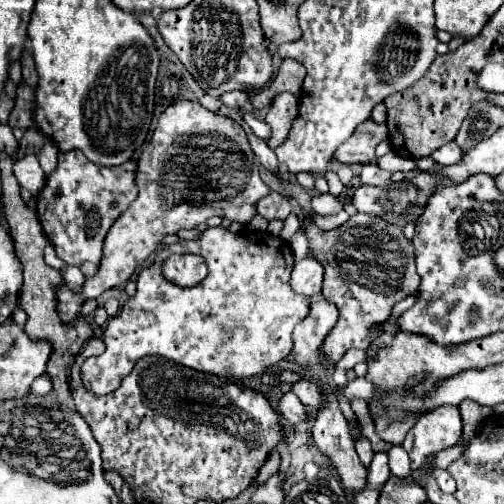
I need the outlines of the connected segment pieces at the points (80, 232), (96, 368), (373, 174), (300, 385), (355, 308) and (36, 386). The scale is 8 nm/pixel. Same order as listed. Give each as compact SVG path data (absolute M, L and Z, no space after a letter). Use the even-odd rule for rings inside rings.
M81 150L59 152L57 168L47 174L47 182L37 196L37 216L43 232L65 264L77 266L85 276L97 274L103 254L103 240L111 224L137 198L137 162L123 166L95 166Z
M217 226L207 228L199 240L183 240L173 246L163 246L157 252L153 264L139 272L137 294L125 302L115 318L109 320L103 336L107 350L101 356L93 356L83 362L81 380L85 388L93 394L109 394L117 390L121 386L121 380L133 370L135 362L147 354L165 356L193 370L227 378L249 378L253 374L265 372L271 366L277 366L291 354L291 332L295 324L299 324L307 316L307 310L311 306L311 298L295 294L289 286L293 264L295 258L289 242L269 232L231 232L229 228ZM175 252L189 252L205 258L209 272L203 282L191 288L179 288L163 278L161 264Z
M377 164L363 166L363 172L361 172L363 184L385 184L385 182L389 182L389 178L391 178L391 174L381 170Z
M299 380L297 384L293 384L291 392L295 392L299 396L299 400L305 406L311 406L311 408L319 408L319 402L323 402L321 388L315 382L309 382L309 380Z
M355 214L337 230L321 230L307 226L307 238L313 256L325 268L323 296L339 310L339 320L323 342L323 356L327 364L337 364L347 350L367 350L373 326L383 324L391 316L393 306L415 294L419 288L419 274L415 270L415 248L411 240L403 236L403 228L397 228L371 214Z
M39 376L35 382L33 382L33 386L31 386L31 392L33 394L49 394L53 390L53 382L51 382L51 378L49 376Z

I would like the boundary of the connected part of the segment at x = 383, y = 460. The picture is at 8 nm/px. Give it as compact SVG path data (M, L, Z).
M377 452L373 462L371 462L371 468L369 468L369 474L367 474L367 486L369 488L381 488L389 478L389 466L387 466L387 452Z

